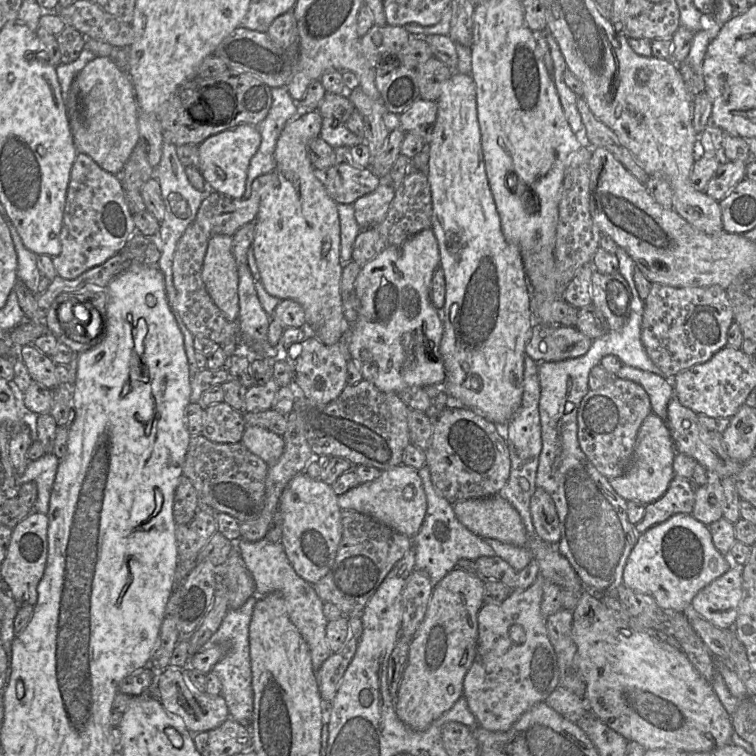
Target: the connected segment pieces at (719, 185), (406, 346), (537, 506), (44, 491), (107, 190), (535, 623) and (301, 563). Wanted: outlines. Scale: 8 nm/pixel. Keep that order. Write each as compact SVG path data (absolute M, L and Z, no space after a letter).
M723 161L710 179L705 193L721 201L746 175L746 164L741 161Z
M432 229L411 236L400 245L387 246L375 258L360 267L354 283L358 316L351 327L349 351L363 379L383 392L398 393L407 387L442 384L445 380L440 342L443 324L440 311L431 302L434 272L440 267L438 242Z
M537 487L530 500L530 514L535 534L545 542L557 544L561 537L560 523L554 501Z
M54 453L45 454L38 460L29 462L24 473L16 476L16 487L27 482L37 484L38 494L34 505L36 512L48 514L50 495L59 461Z
M78 153L73 163L59 235L61 253L52 258L58 276L73 280L96 266L102 265L114 256L136 233L133 215L124 199L124 190L119 176L101 169L88 155Z
M539 574L533 584L525 590L512 589L510 595L500 604L484 604L478 612L478 639L476 646L476 655L469 668L463 683L463 696L467 700L468 707L477 720L477 725L492 732L504 732L533 705L539 702L545 702L546 698L559 686L559 668L555 650L549 640L546 618L541 613L541 601L543 596L543 584L546 579Z
M304 472L296 475L286 486L283 490L280 498L279 498L279 509L282 513L283 517L283 527L282 527L282 540L281 543L284 547L285 553L292 564L296 573L307 581L310 584L315 584L318 582L322 577L324 577L332 568L336 553L339 547L339 543L342 537L342 521L341 521L341 511L342 509L338 505L338 496L333 492L330 485L326 484L325 482L321 481L320 479L312 479Z

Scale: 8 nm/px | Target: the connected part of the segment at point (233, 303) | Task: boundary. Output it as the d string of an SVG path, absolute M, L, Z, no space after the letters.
M232 236L210 237L201 278L214 304L229 321L239 314L238 269L232 254Z

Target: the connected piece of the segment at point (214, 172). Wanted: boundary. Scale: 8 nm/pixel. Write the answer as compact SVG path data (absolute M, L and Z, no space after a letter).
M242 124L212 135L198 145L199 171L208 189L233 199L241 199L249 163L261 142L261 135L254 125Z

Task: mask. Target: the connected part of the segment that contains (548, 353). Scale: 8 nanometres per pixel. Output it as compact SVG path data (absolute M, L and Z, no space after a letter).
M535 321L525 355L537 363L556 362L583 356L593 340L575 327Z

